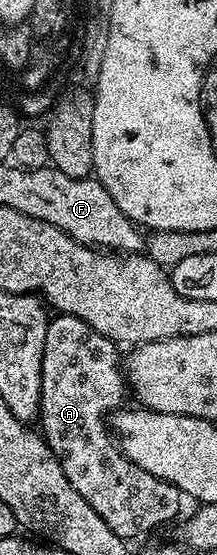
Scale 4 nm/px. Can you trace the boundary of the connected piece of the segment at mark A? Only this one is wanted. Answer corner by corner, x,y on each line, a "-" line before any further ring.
53,315
48,322
46,346
42,350
42,398
38,424
44,441
58,458
66,478
70,478
70,486
74,486
78,494
82,494
82,498
86,498
86,502
98,510
102,522
106,522
114,534
133,538
139,534
140,527
170,523
180,512
182,493
170,482
154,478
154,474
146,474
142,466
130,462
120,453
105,420
109,413
125,403
126,377
122,371
122,356
116,352
119,352
117,344
98,334
98,330
82,322
82,318

